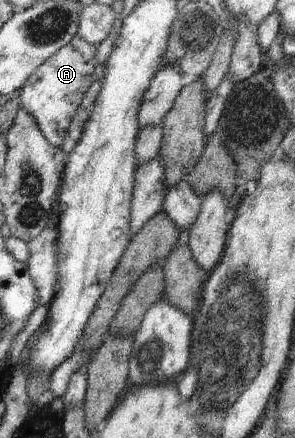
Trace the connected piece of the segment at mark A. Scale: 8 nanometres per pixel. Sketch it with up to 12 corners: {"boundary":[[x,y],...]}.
{"boundary":[[77,36],[19,91],[60,147],[92,83],[97,48]]}

